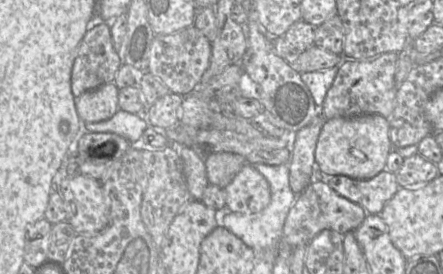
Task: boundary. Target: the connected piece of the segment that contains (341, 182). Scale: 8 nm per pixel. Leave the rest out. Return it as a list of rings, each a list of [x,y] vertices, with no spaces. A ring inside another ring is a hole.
[[[381,171],[369,179],[352,179],[344,175],[321,176],[340,196],[360,205],[367,214],[379,214],[400,188],[396,173]]]

